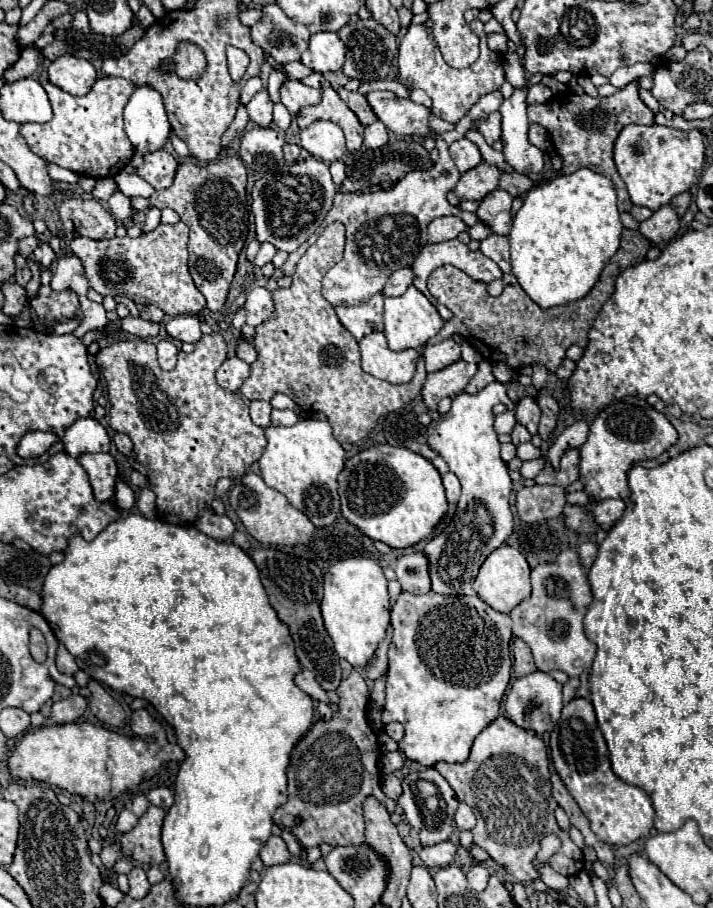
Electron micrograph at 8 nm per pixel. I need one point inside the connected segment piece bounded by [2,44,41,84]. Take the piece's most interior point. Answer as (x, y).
(29, 60)

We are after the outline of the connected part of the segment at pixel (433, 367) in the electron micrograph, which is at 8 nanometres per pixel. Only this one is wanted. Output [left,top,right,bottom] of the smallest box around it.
[423,340,461,372]

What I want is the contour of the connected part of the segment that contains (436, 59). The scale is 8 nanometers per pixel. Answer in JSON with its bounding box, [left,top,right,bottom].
[397,20,505,124]

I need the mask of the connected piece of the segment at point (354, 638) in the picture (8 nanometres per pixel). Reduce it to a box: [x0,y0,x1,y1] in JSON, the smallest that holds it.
[321,558,389,666]

